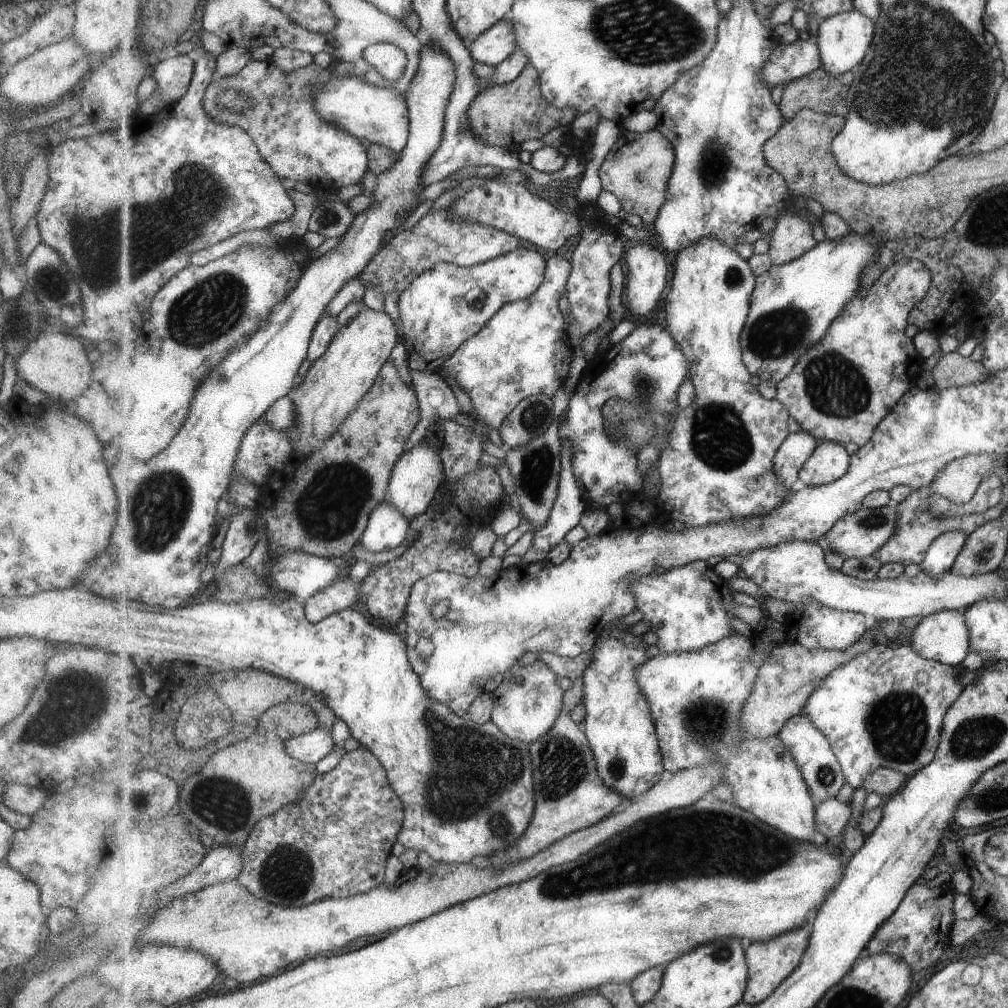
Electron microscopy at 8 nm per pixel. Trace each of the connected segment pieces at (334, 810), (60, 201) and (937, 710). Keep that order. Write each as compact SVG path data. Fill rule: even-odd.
M359 744L331 772L319 774L303 797L253 827L244 844L244 869L237 880L259 898L284 907L368 893L384 884L391 848L398 842L404 818L404 802L391 786L388 770L372 750Z
M197 46L193 52L196 62L196 69L192 85L188 93L175 104L163 107L159 112L148 117L140 116L129 122L115 122L111 126L105 126L100 134L64 139L56 146L49 148L46 154L48 180L45 185L45 192L39 201L37 210L34 212L40 242L55 250L69 272L73 274L73 280L79 289L81 310L83 320L75 329L71 330L73 336L87 344L90 349L94 344L105 341L115 346L130 345L142 337L147 311L152 305L153 299L157 296L177 274L180 274L187 266L190 266L191 256L199 250L205 250L214 244L223 242L241 232L267 229L275 224L289 222L291 214L296 213L296 204L289 196L289 190L283 186L282 179L275 175L272 166L263 158L260 147L253 140L248 131L238 125L220 123L215 120L206 110L204 98L206 90L213 80L213 72L217 68L217 56L211 54L203 47Z
M877 643L871 650L836 668L822 680L802 714L810 716L824 731L840 759L848 783L854 789L863 787L866 778L880 768L893 769L911 777L931 764L936 757L944 718L959 700L965 684L969 684L968 681L962 683L962 676L960 667L923 658L909 643L898 648L891 648L887 643Z

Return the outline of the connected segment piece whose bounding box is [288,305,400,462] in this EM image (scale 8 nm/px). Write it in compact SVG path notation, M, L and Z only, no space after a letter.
M366 305L345 326L340 326L335 340L323 358L319 358L315 364L311 365L311 370L303 378L303 382L299 386L295 385L288 394L295 405L297 415L296 428L288 430L293 437L293 442L296 443L294 461L298 462L299 457L305 458L305 456L313 454L317 448L321 448L339 430L339 426L345 422L345 418L349 418L349 414L357 408L357 404L373 388L383 366L389 362L389 356L400 340L399 334L391 316L385 312L371 310Z

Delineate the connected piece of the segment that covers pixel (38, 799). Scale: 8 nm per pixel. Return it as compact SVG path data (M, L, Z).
M9 784L9 786L5 786L5 790L1 794L1 803L14 813L31 817L41 808L41 804L47 798L47 792L44 789Z

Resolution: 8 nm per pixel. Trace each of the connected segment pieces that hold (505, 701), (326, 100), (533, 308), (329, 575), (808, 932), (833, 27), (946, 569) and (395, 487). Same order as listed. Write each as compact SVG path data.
M537 659L526 666L516 664L492 692L492 721L511 738L534 743L555 726L564 711L564 694L559 686L559 675L544 660Z
M333 71L332 79L328 82L328 85L314 93L314 101L321 118L324 118L329 124L346 130L350 135L361 140L368 140L371 144L388 146L397 154L401 153L407 146L410 137L408 102L398 90L375 86L357 74L347 78L339 77Z
M558 255L549 258L547 262L545 282L533 297L509 303L499 310L480 333L465 342L449 360L444 362L443 372L454 378L459 388L468 394L479 420L483 420L491 428L503 426L505 418L527 397L537 394L555 396L555 392L559 388L564 388L568 381L572 347L567 342L567 322L559 310L559 300L566 297L572 263Z
M289 552L271 564L275 584L288 596L309 600L339 580L339 568L331 558Z
M818 911L810 914L810 919L801 928L780 934L775 938L760 943L746 944L746 959L748 962L748 988L744 994L744 1001L750 1005L756 1005L767 1000L780 984L793 974L793 971L801 964L805 951L808 949L812 937L813 921Z
M857 10L843 12L822 21L821 28L819 28L818 33L813 37L815 43L821 48L822 68L829 74L833 74L833 76L841 76L841 74L853 70L869 54L869 46L875 40L876 28L877 22L873 22L871 18L868 18Z
M951 531L936 538L922 562L922 570L932 577L943 577L952 572L952 566L965 546L968 534Z
M423 440L413 450L404 452L395 465L388 486L389 502L399 512L403 512L403 516L411 522L413 518L419 518L421 514L425 514L425 510L429 510L433 506L433 500L445 480L446 472L439 450L435 446L431 446L427 440Z

